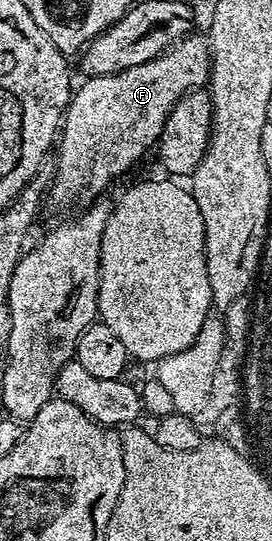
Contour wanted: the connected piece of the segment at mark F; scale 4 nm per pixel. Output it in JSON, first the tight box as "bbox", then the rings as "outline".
{"bbox":[49,37,211,206],"outline":[[[195,37],[181,39],[176,46],[145,64],[137,64],[109,76],[87,78],[80,86],[78,83],[74,87],[57,138],[59,159],[55,162],[55,179],[52,177],[49,182],[50,205],[51,202],[55,206],[75,206],[78,202],[94,203],[98,194],[103,194],[110,188],[114,178],[133,169],[142,160],[143,153],[158,143],[168,118],[183,95],[202,90],[208,85],[211,76],[211,48],[206,37]]]}

